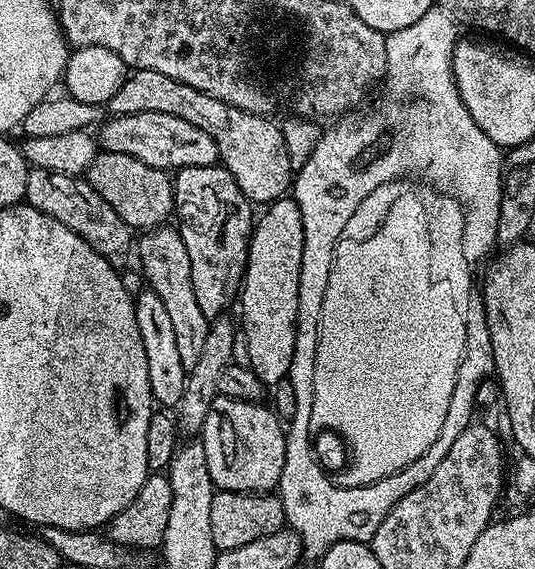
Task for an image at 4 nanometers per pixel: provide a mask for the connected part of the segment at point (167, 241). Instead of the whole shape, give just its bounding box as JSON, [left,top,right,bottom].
[135,225,211,372]

